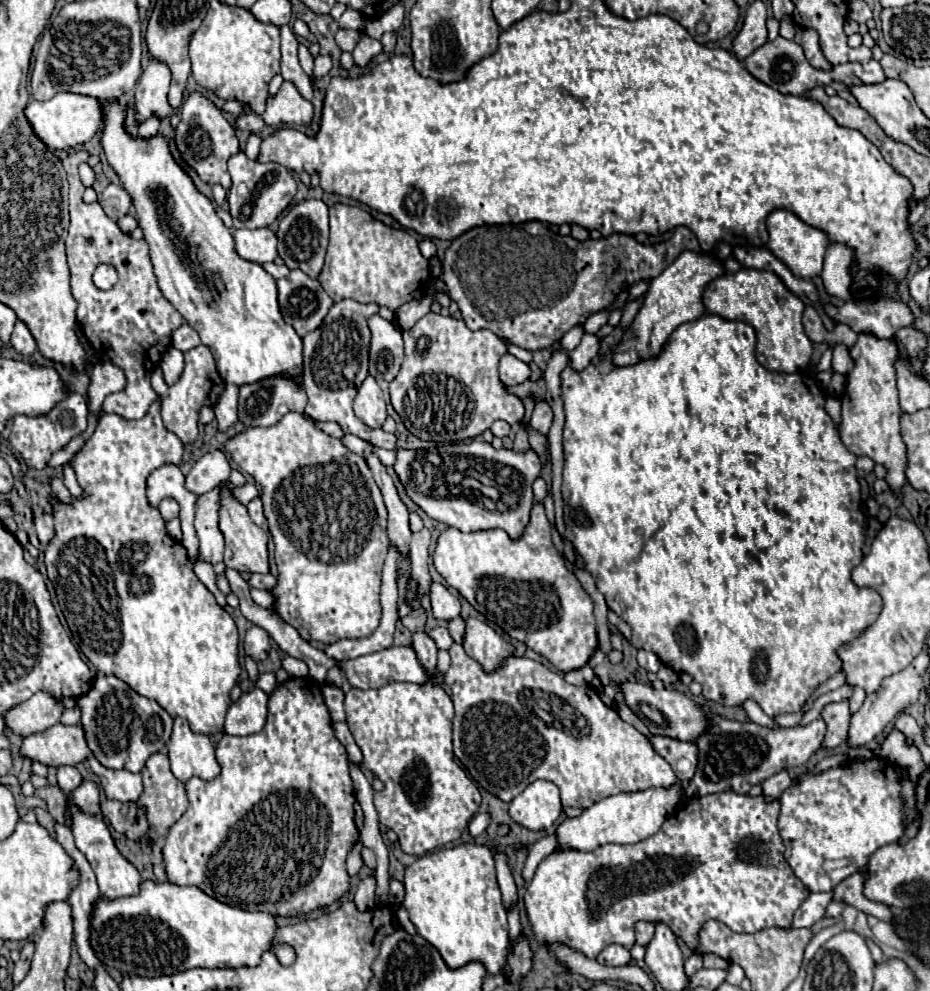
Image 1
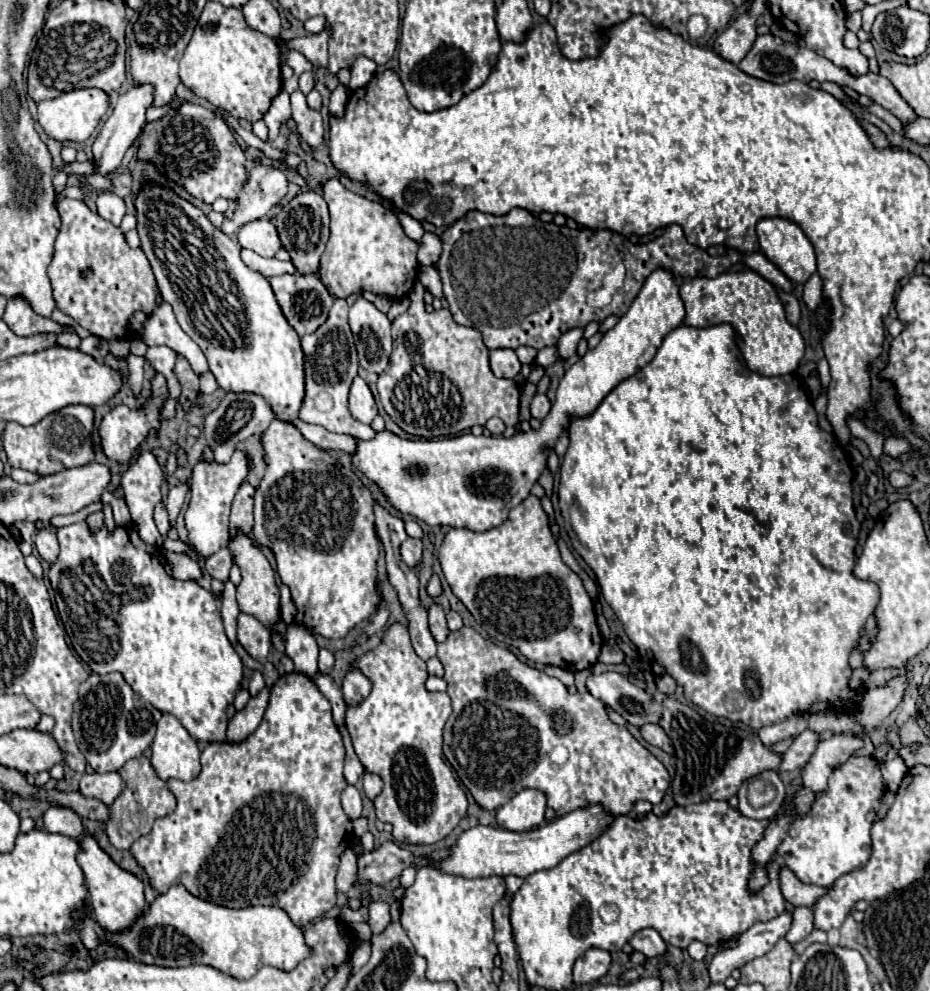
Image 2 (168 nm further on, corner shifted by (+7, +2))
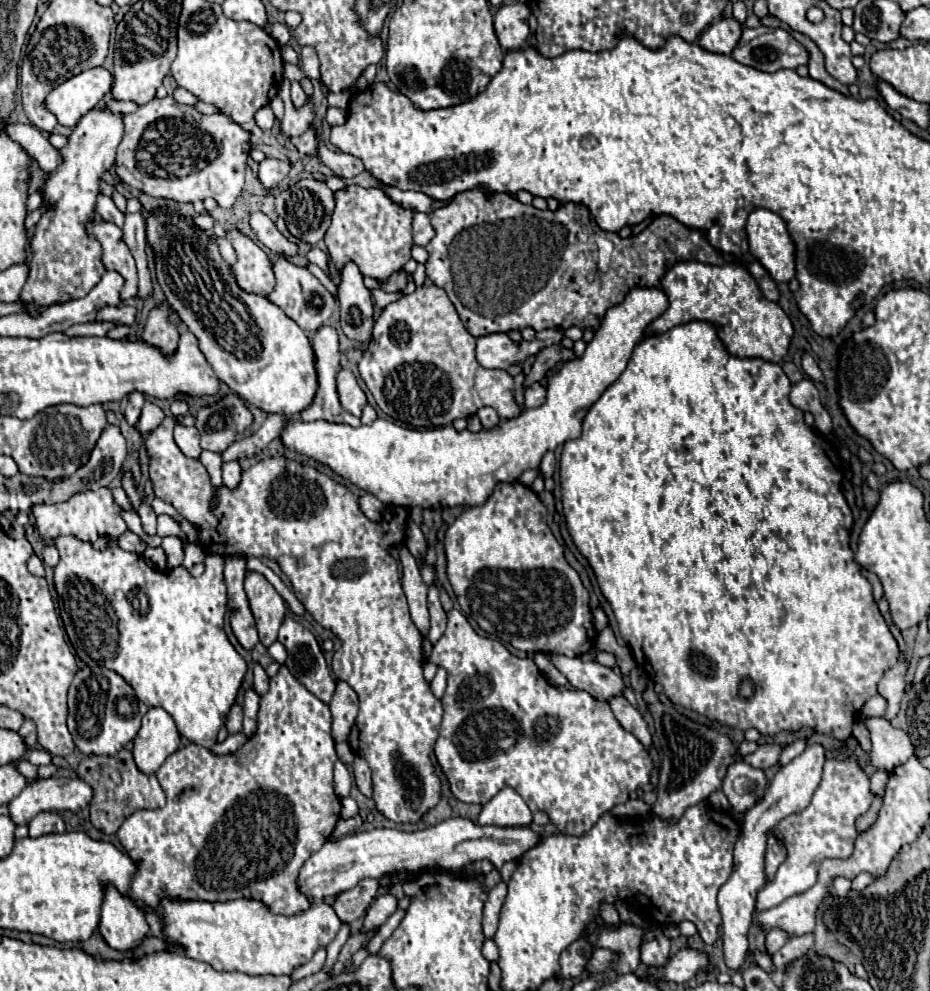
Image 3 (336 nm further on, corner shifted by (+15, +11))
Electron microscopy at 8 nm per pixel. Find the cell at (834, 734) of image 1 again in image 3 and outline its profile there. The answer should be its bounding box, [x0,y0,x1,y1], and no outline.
[744,745,782,771]

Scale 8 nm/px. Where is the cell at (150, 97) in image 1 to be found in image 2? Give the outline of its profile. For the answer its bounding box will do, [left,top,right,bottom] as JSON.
[92,84,154,174]

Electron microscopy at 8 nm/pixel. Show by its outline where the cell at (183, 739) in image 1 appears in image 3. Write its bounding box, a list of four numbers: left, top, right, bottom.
[132,707,180,775]

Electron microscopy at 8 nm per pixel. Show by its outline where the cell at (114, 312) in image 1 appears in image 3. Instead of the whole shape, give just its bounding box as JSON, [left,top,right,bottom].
[88,219,138,301]

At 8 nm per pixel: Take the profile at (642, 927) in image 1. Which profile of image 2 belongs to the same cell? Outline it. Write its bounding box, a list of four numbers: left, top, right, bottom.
[630,928,666,958]

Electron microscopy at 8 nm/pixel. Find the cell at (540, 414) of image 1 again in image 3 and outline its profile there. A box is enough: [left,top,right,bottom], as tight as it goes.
[524,383,546,407]

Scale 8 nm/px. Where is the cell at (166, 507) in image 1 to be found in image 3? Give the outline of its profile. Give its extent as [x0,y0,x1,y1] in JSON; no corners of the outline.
[138,503,156,535]

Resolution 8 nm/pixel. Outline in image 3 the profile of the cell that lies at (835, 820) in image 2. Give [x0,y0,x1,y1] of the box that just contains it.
[756,759,872,911]

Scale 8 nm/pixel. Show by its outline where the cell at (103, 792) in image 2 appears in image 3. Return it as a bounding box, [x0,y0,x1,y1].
[8,777,92,825]

